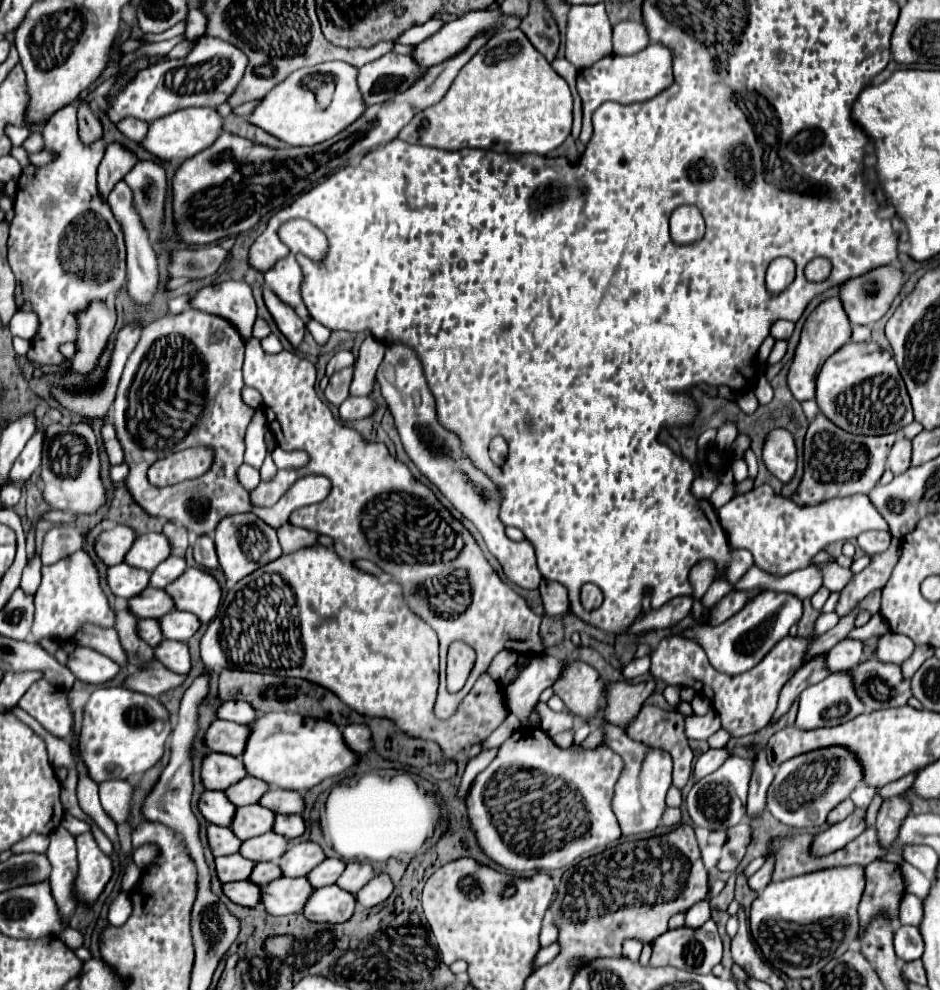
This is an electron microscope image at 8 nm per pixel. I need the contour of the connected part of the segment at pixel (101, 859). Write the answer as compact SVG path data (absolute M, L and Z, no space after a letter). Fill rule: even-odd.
M91 832L77 836L77 854L79 854L79 876L75 880L75 894L79 900L93 902L109 882L113 866L109 856L105 856Z

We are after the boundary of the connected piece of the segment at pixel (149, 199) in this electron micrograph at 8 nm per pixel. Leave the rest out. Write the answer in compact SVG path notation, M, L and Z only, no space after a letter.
M143 160L143 162L137 162L123 180L133 190L135 208L137 208L145 228L151 232L151 238L153 240L163 238L161 236L161 218L163 218L165 188L167 188L165 170L151 160Z

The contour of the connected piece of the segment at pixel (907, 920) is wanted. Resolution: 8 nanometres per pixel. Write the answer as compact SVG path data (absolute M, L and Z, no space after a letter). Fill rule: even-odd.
M905 894L903 904L899 904L899 922L901 924L919 924L921 920L921 900L915 894Z

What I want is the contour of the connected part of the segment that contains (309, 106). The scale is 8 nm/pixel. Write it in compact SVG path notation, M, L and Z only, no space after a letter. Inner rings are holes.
M323 62L289 74L255 106L255 110L247 116L247 122L289 146L313 146L345 130L363 114L363 110L365 106L357 88L357 70L345 62ZM309 82L313 88L309 88ZM321 86L333 86L333 98L327 108L321 108L317 94L313 92Z

